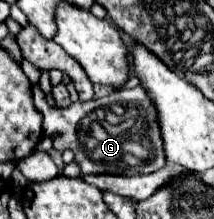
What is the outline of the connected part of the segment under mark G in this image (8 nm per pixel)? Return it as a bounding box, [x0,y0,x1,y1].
[33,87,165,175]

